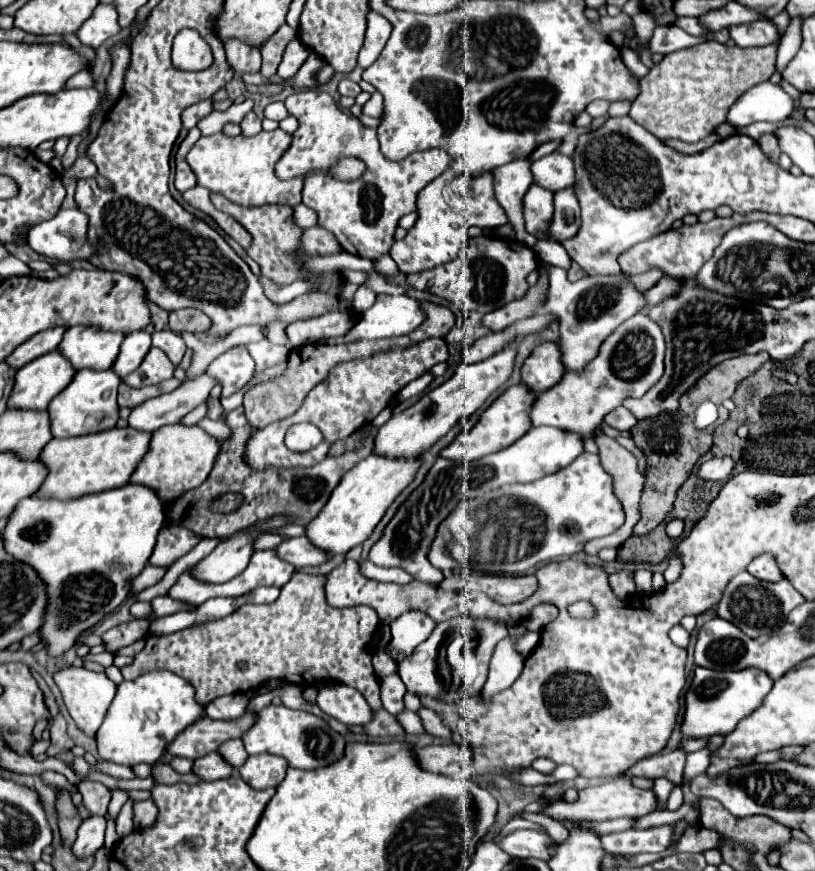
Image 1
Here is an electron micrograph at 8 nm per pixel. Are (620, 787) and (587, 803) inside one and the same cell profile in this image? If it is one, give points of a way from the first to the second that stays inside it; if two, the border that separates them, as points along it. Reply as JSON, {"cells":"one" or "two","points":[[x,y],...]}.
{"cells":"one","points":[[603,794]]}

